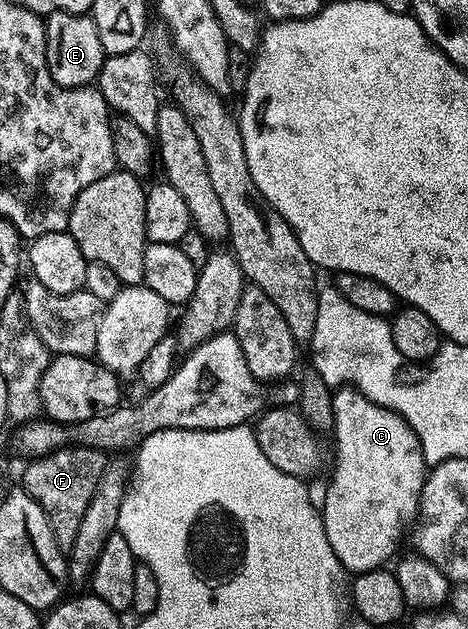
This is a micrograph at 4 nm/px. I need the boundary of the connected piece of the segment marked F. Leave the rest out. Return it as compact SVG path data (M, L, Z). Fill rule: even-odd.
M60 448L57 452L40 456L36 460L28 460L25 465L23 491L27 492L30 498L34 498L38 506L42 506L60 549L71 548L74 534L78 534L78 526L82 526L82 514L86 514L86 506L90 506L94 490L98 490L98 478L102 478L106 467L105 453L89 448Z

